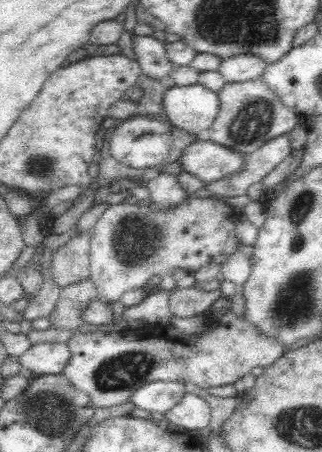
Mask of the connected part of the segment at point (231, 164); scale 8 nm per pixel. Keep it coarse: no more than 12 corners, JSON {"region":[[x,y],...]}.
{"region":[[203,137],[178,162],[204,183],[238,175],[245,156]]}

